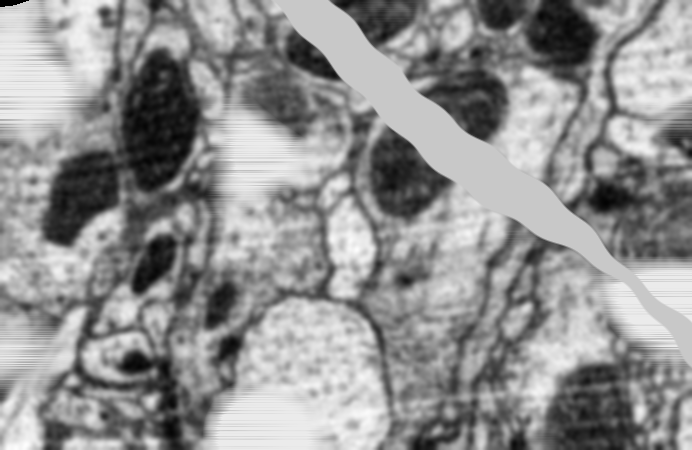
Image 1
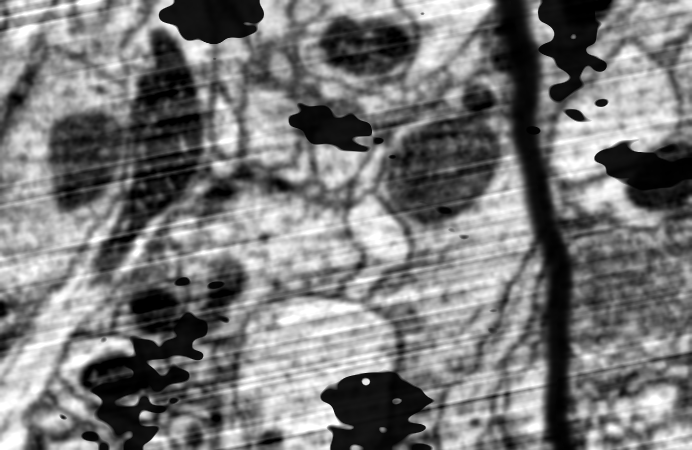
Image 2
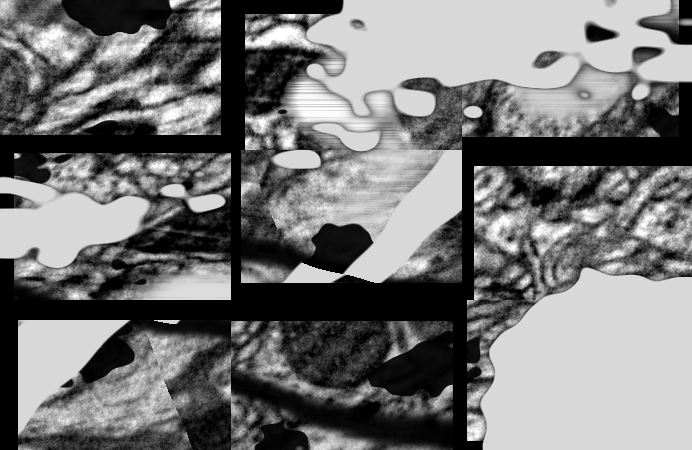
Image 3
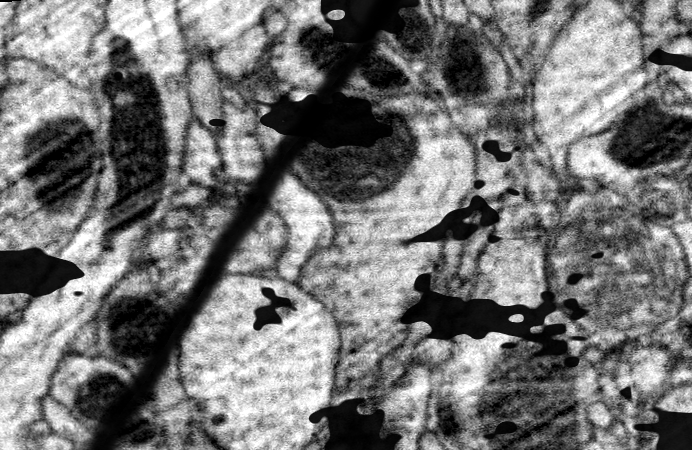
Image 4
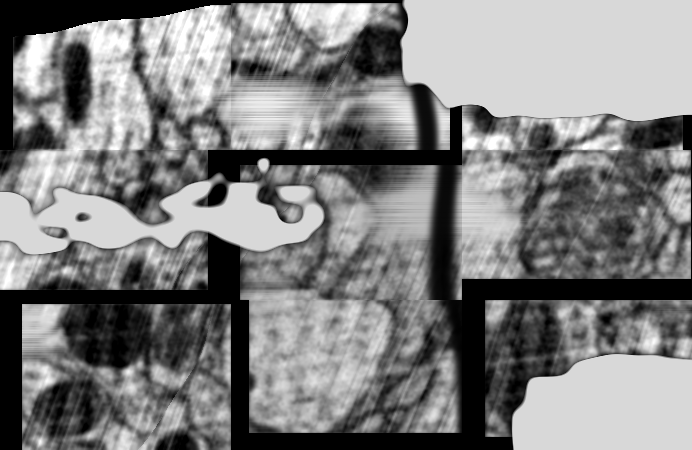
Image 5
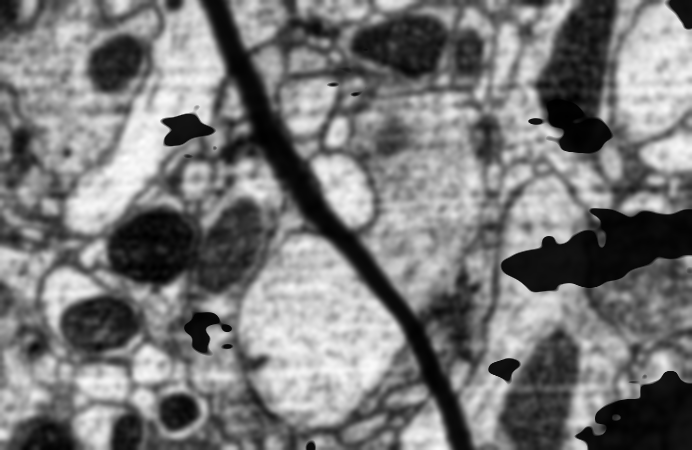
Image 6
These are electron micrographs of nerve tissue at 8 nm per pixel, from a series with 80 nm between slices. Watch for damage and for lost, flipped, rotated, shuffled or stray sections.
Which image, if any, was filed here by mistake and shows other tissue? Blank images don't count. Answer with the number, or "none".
3

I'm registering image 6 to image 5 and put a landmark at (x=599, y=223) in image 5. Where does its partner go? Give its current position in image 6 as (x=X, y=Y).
(x=657, y=266)

